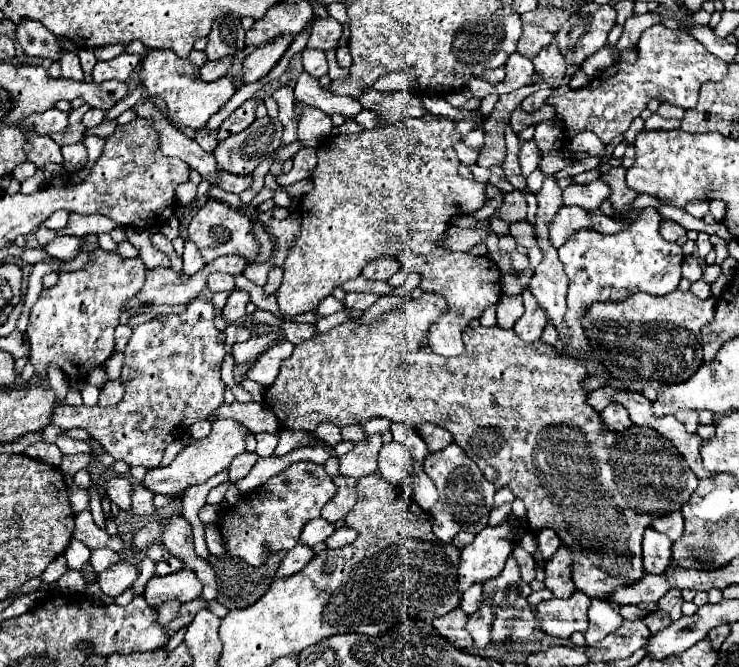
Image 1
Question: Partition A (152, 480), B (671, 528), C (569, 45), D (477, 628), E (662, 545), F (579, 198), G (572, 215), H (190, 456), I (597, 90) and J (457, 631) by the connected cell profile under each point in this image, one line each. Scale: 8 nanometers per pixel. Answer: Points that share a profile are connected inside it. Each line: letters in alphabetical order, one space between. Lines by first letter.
A H
B
C
D
E
F
G
I
J

